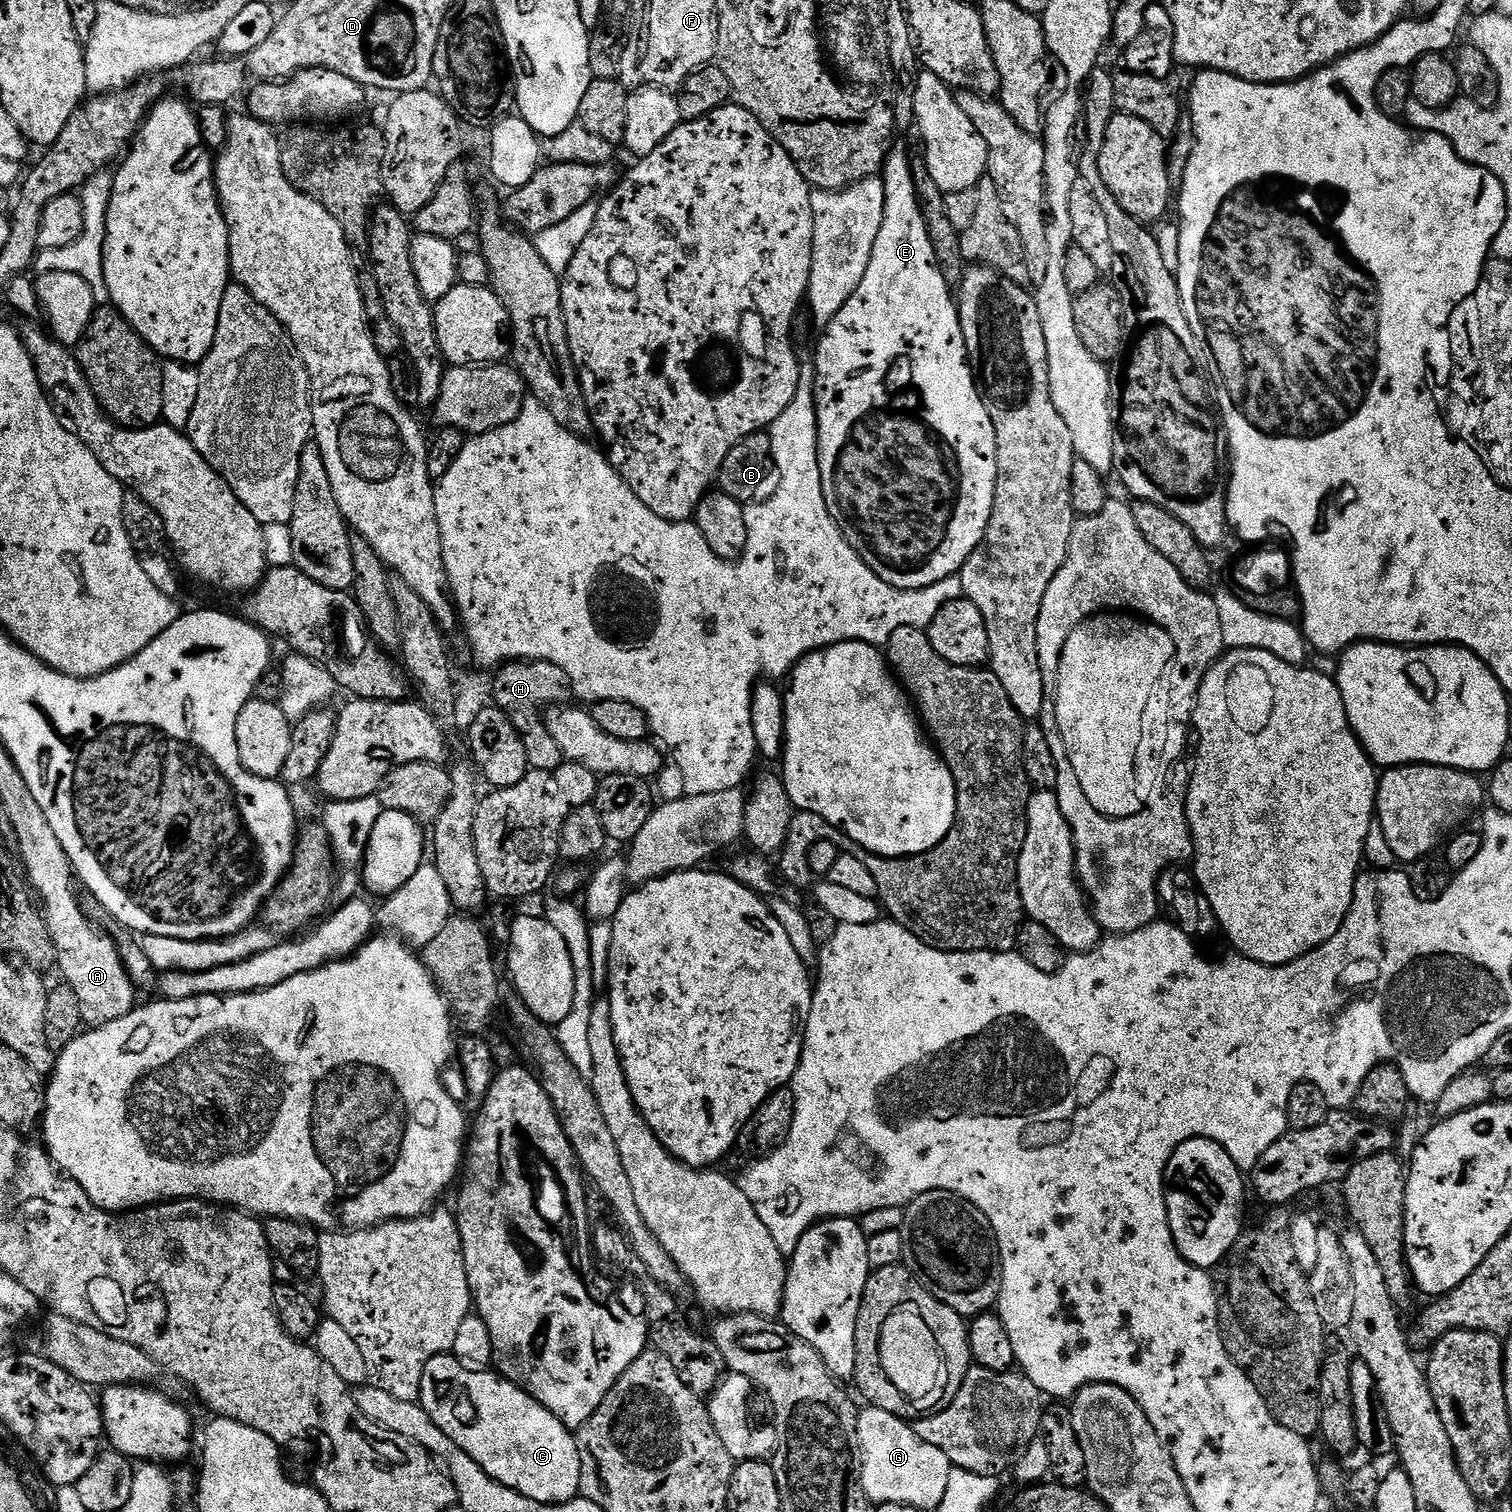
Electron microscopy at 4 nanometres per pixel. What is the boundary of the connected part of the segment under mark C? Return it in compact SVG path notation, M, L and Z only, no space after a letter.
M455 1356L430 1358L422 1370L418 1402L458 1447L490 1478L543 1504L564 1504L580 1496L580 1455L575 1435L546 1406L495 1371L466 1370Z

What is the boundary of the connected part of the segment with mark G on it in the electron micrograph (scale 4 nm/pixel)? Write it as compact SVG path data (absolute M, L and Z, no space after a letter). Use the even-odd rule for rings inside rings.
M864 1406L858 1412L858 1459L860 1462L860 1481L865 1496L873 1505L898 1502L906 1506L914 1506L917 1510L935 1510L946 1495L946 1486L950 1482L953 1466L950 1458L938 1450L938 1446L930 1446L930 1442L922 1442L918 1438L915 1427L907 1419L900 1419L885 1410Z

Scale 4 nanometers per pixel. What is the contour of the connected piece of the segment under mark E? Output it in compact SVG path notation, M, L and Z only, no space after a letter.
M893 147L888 153L888 157L884 160L882 169L882 179L885 186L885 216L882 218L882 226L878 231L878 238L875 239L873 253L870 254L870 264L866 269L865 277L859 283L854 294L850 295L849 301L842 306L837 316L823 329L820 345L816 348L816 357L814 363L816 366L816 425L818 426L818 466L822 470L822 494L826 498L826 506L830 510L830 514L834 518L834 522L842 530L842 534L846 538L846 542L850 542L850 546L854 546L854 550L862 558L862 562L866 562L866 566L870 566L870 570L874 570L874 574L878 574L878 578L882 578L882 582L890 582L890 586L901 588L902 590L922 590L926 586L934 586L938 582L942 582L942 578L950 578L957 575L964 563L970 558L970 554L974 554L976 547L984 540L984 535L988 529L990 522L990 514L994 506L994 494L996 493L996 483L998 482L998 462L996 461L996 435L994 434L994 422L990 422L990 414L986 414L986 406L980 397L980 389L976 387L976 377L972 374L972 366L968 363L968 351L966 350L966 338L962 334L962 326L960 325L960 310L957 301L954 299L953 289L948 287L946 278L942 278L942 274L936 265L934 258L934 246L930 246L930 234L926 230L926 222L924 215L920 209L920 199L916 196L916 183L914 182L914 174L912 173L913 157L910 158L902 149Z

